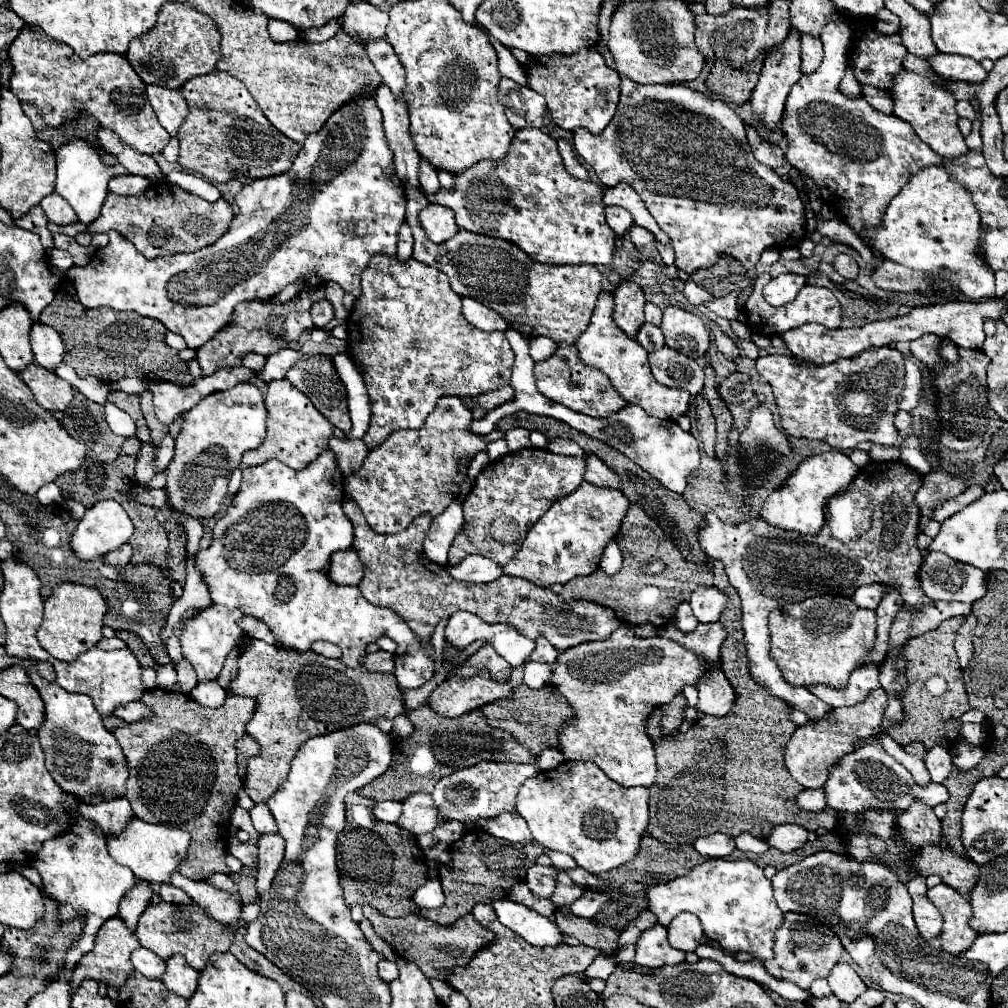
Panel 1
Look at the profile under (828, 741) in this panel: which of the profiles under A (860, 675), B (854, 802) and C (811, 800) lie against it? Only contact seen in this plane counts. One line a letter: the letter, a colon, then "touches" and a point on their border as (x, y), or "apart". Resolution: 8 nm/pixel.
A: touches (858, 703)
B: touches (836, 764)
C: touches (813, 788)

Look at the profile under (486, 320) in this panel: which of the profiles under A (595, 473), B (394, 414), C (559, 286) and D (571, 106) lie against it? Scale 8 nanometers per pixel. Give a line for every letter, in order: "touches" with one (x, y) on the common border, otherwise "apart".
A: apart
B: touches (474, 325)
C: touches (488, 307)
D: apart

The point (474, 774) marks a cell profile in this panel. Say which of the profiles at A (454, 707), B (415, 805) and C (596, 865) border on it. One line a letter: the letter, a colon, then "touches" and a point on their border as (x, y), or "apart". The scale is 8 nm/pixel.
A: apart
B: touches (435, 806)
C: touches (521, 787)

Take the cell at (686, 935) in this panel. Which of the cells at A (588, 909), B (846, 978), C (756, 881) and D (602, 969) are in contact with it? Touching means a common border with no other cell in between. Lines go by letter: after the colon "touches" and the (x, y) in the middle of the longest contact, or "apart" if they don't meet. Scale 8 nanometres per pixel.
A: apart
B: apart
C: touches (691, 913)
D: apart

